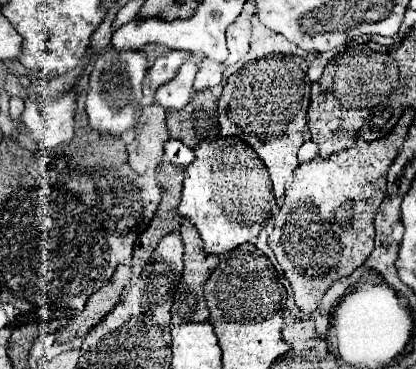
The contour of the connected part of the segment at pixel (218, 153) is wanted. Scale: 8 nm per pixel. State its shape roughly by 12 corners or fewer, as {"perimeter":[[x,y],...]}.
{"perimeter":[[238,137],[204,141],[180,213],[208,253],[236,247],[236,203],[262,159]]}

